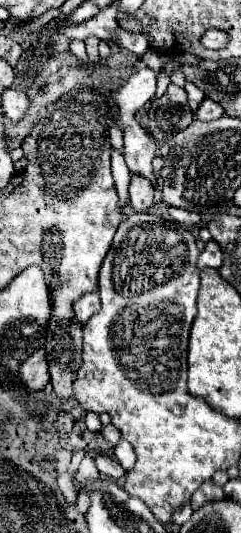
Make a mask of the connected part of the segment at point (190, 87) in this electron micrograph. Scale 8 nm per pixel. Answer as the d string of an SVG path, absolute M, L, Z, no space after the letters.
M186 83L184 91L188 91L188 105L190 105L190 109L196 111L198 105L200 105L200 101L204 99L204 93L194 83Z

